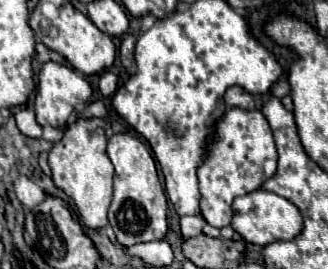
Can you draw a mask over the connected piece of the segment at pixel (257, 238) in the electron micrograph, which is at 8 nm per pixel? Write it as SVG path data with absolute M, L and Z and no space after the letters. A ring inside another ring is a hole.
M258 188L232 202L232 228L246 242L266 246L270 242L296 238L296 234L300 234L300 230L302 230L302 218L300 218L300 212L296 210L296 206L292 206L292 202L288 202L286 198L280 198L278 194Z

